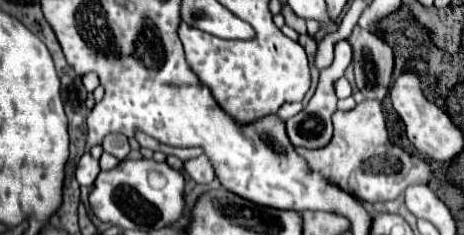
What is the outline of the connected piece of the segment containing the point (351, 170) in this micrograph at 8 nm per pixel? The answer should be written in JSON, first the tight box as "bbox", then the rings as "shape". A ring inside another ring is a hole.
{"bbox":[297,100,433,202],"shape":[[[363,100],[353,110],[347,112],[335,110],[333,126],[335,126],[333,140],[325,148],[321,150],[297,148],[297,152],[309,162],[313,170],[321,172],[335,186],[353,192],[367,202],[389,202],[395,200],[401,192],[405,192],[407,186],[429,184],[429,180],[433,178],[429,162],[419,164],[419,168],[415,168],[411,156],[405,150],[391,144],[381,100]]]}

